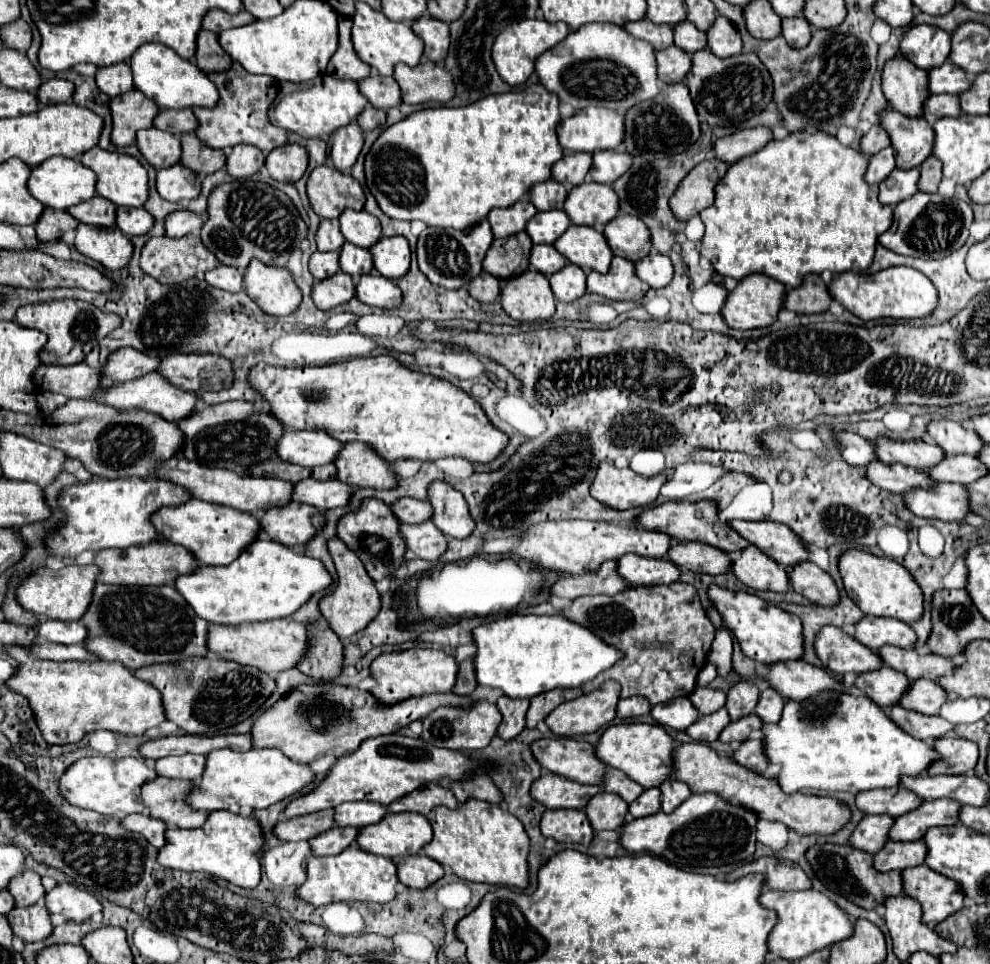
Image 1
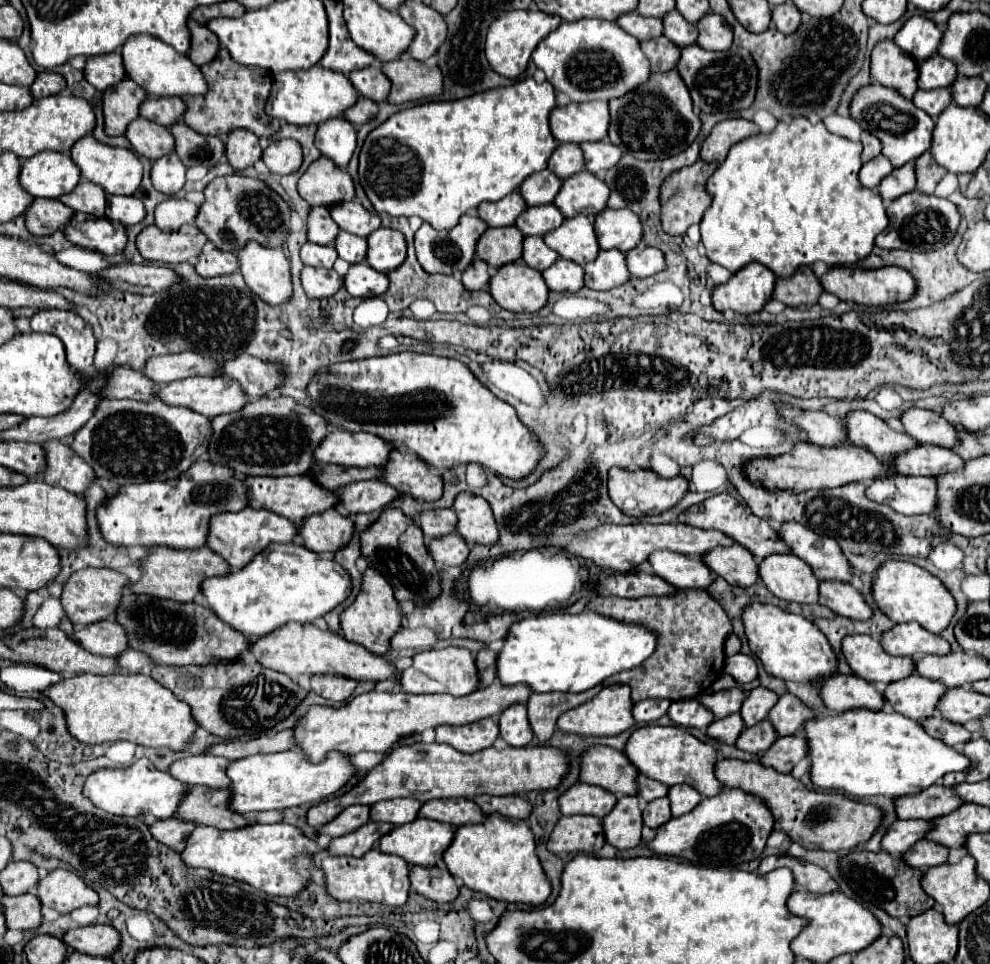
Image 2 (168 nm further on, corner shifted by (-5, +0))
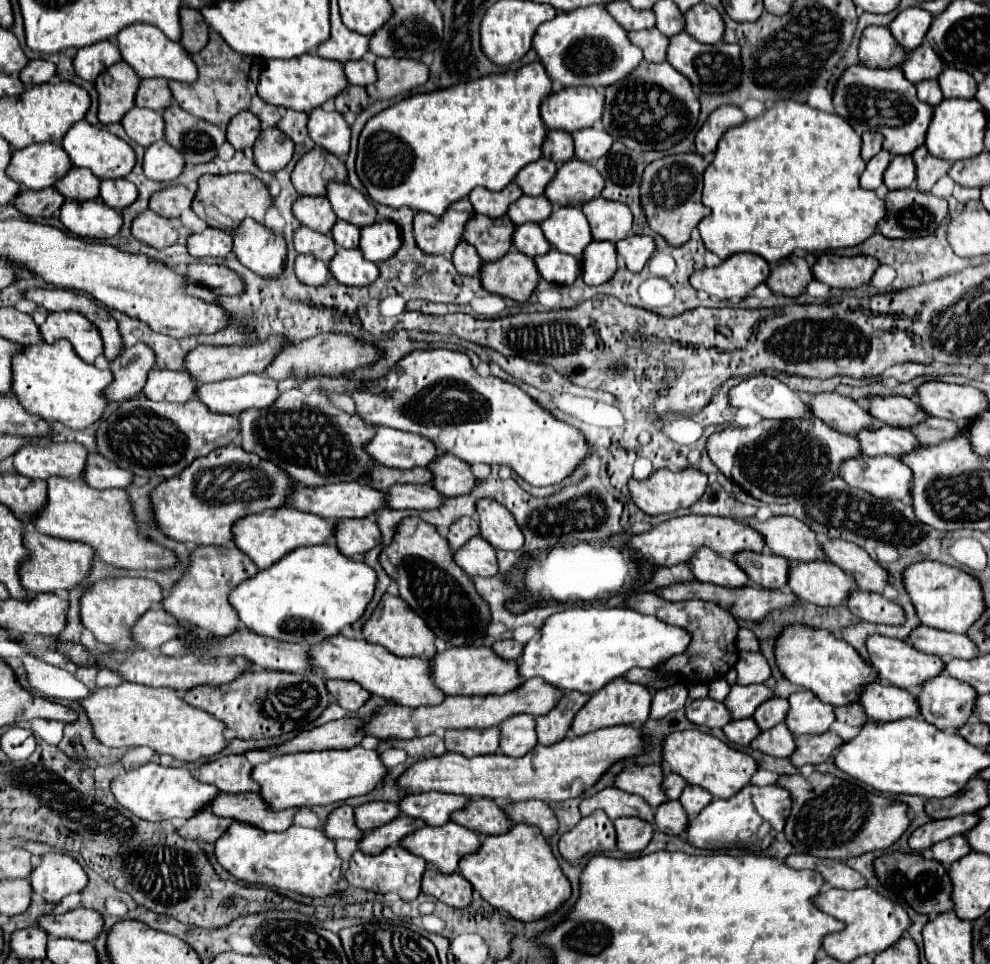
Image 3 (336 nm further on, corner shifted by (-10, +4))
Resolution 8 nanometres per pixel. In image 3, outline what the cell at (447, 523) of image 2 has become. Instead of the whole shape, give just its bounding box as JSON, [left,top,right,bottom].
[446,517,480,551]

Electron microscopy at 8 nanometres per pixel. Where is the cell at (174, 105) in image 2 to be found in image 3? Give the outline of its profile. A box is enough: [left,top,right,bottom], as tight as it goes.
[134,79,172,111]

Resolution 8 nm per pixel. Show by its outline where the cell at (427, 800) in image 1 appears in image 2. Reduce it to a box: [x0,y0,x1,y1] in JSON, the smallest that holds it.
[419,797,485,827]

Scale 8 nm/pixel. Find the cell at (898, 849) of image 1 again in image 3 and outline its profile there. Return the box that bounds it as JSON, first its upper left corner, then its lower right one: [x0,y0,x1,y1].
[932,835,972,867]

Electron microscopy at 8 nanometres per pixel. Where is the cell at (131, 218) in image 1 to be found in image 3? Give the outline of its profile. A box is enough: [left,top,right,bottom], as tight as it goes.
[100,179,138,209]

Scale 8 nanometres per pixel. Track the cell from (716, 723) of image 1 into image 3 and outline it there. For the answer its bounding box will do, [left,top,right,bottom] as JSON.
[724,717,760,747]

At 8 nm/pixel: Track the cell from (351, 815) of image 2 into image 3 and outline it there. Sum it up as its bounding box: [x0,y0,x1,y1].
[356,801,400,831]

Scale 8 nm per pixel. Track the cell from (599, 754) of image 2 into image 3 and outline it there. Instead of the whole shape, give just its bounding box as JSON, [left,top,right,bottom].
[616,765,668,807]

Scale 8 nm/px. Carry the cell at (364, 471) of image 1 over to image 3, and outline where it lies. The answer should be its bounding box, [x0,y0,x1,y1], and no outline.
[428,453,478,497]

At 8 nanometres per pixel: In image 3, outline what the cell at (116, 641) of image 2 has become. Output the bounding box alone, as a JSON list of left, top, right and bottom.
[134,609,192,649]

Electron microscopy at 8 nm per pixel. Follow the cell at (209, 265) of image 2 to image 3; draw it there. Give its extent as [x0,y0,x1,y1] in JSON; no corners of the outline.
[186,227,232,257]

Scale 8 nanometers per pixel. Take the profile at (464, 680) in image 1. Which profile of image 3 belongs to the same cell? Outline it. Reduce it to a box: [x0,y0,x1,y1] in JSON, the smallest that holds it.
[492,639,524,661]

